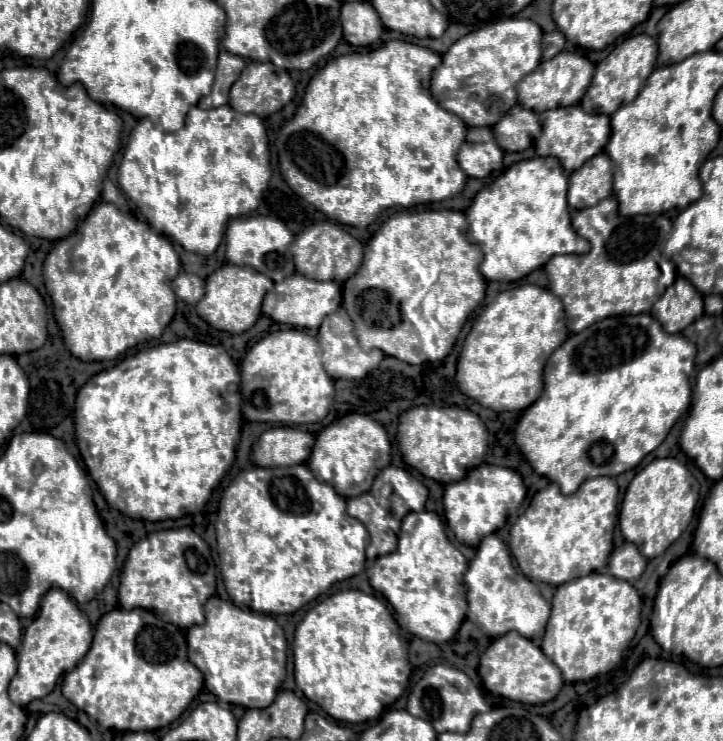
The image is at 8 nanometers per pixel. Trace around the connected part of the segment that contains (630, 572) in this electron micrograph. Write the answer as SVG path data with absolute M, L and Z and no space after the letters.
M630 542L616 548L608 560L608 572L614 578L626 580L626 582L638 580L642 576L644 568L646 568L646 558L642 558L640 550Z

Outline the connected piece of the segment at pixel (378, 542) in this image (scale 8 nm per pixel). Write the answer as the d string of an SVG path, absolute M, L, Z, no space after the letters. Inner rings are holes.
M378 473L378 475L375 478L376 480L373 483L373 486L369 492L366 492L364 494L360 494L360 496L356 496L356 498L350 498L348 500L348 514L352 516L352 518L358 518L364 526L366 526L366 530L370 532L370 544L368 544L368 548L366 548L366 556L368 556L368 562L374 562L378 556L382 556L382 554L390 554L392 550L395 550L397 548L397 543L398 543L398 532L400 531L401 523L400 519L403 515L407 514L412 510L396 492L394 492L394 488L392 488L392 484L390 484L390 480L388 478L384 478L384 474ZM384 485L390 485L392 492L390 495L390 504L391 505L386 505L383 506L379 503L378 501L378 496L380 494L380 490Z

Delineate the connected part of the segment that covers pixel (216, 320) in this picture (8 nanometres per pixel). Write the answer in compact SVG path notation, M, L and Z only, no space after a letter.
M224 264L214 274L205 279L204 298L196 304L196 312L202 320L206 320L212 328L240 334L254 326L254 322L260 316L260 306L264 300L264 294L274 288L274 282L260 274L258 270L250 266L236 266L236 264Z

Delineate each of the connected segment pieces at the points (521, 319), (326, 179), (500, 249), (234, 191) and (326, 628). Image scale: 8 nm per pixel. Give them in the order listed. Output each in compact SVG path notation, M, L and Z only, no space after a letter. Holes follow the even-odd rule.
M536 284L500 292L476 318L458 358L458 388L496 412L524 410L544 388L542 372L550 354L568 338L562 300Z
M404 40L330 60L310 80L294 118L272 136L274 145L286 144L292 156L280 162L280 166L290 166L288 186L330 220L362 228L386 208L410 208L456 196L466 182L456 154L468 126L440 108L430 94L430 78L440 62L442 58L430 48ZM346 114L352 114L356 124L346 120ZM370 138L374 138L376 158L358 152L362 146L366 150L372 146ZM302 144L330 144L330 154L328 146Z
M532 158L512 164L504 174L500 174L490 186L482 188L466 210L468 218L468 240L478 244L484 252L484 262L480 272L486 280L514 282L528 276L532 270L544 266L556 254L586 254L590 244L580 238L570 224L570 212L566 202L568 174L564 174L556 158Z
M196 104L188 110L184 126L174 132L166 130L166 122L162 126L162 122L154 124L150 118L136 118L136 128L128 138L120 168L119 164L120 160L113 163L108 177L117 183L118 173L120 188L138 206L150 226L178 242L184 250L204 256L216 252L228 218L254 212L259 207L272 176L268 138L262 120L256 114L238 114L230 106L205 110Z
M354 588L340 590L308 610L308 614L296 628L292 652L294 678L304 696L316 702L334 720L350 724L380 718L384 708L388 708L402 696L412 672L408 652L404 650L400 640L400 626L396 624L386 604L376 596L364 594Z

